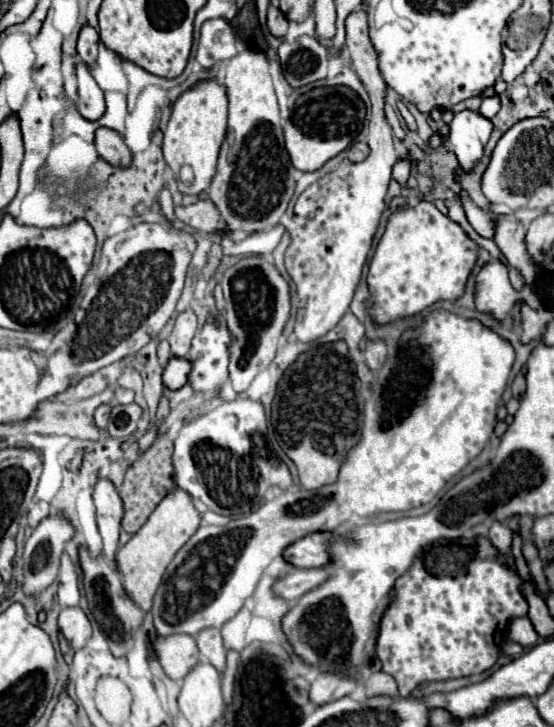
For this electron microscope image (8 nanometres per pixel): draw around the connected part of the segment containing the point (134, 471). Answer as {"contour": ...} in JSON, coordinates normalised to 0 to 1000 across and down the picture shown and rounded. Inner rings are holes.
{"contour":[[[301,597],[283,600],[280,611],[262,619],[229,646],[226,652],[226,663],[218,669],[218,688],[222,688],[222,715],[218,724],[229,735],[244,735],[273,710],[273,704],[283,699],[287,688],[294,688],[294,682],[309,680],[319,666],[316,666],[316,649],[312,649],[312,638],[309,638],[309,622],[312,622],[312,608],[301,602]]]}

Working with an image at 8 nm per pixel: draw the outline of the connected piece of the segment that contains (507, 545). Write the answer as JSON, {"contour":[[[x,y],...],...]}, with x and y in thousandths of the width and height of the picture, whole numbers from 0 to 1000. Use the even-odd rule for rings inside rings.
{"contour":[[[890,718],[886,721],[886,729],[883,729],[883,743],[886,748],[901,757],[904,765],[922,765],[922,743],[926,743],[926,735],[919,726],[912,726],[904,718]]]}

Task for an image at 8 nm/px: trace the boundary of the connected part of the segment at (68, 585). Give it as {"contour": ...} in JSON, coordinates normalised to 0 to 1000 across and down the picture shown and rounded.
{"contour":[[[121,762],[110,765],[110,781],[106,781],[106,831],[110,834],[139,834],[143,831],[143,795],[135,787],[135,776]]]}

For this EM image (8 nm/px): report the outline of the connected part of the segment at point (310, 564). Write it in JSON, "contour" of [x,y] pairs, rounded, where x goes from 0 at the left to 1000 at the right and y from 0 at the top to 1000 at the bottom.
{"contour":[[[572,732],[558,735],[536,746],[529,746],[514,757],[518,773],[540,781],[583,781],[597,773],[597,762],[590,759],[590,748],[597,746],[597,735]]]}

